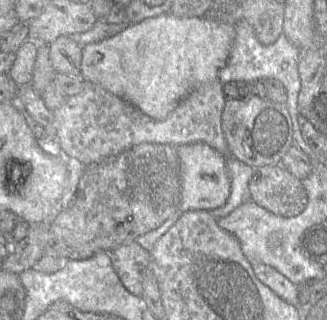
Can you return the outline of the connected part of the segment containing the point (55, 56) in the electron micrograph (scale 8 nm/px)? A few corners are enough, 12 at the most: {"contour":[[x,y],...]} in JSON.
{"contour":[[71,36],[49,43],[55,72],[81,77],[83,46]]}

